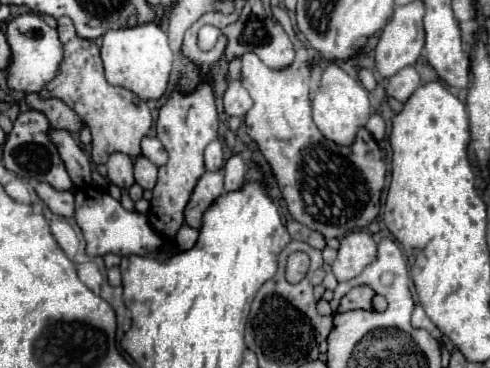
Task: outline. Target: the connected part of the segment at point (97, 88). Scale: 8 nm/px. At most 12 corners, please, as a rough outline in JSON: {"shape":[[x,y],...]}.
{"shape":[[58,18],[58,76],[40,90],[82,116],[92,160],[138,158],[144,100],[104,78],[100,50]]}

